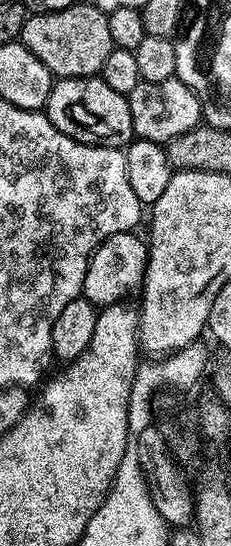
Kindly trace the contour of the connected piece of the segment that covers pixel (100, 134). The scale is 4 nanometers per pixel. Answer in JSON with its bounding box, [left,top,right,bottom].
[46,75,134,149]

